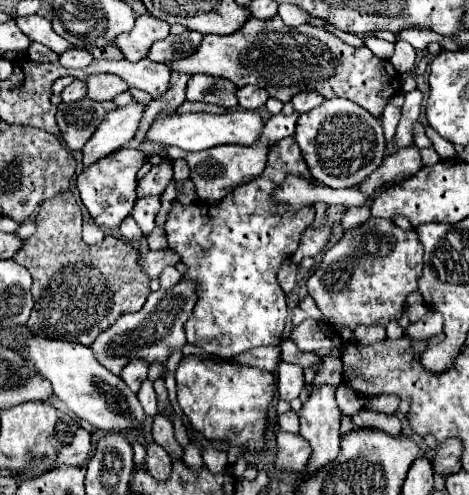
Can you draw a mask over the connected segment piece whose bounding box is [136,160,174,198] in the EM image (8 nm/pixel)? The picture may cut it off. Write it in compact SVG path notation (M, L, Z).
M164 160L158 166L152 166L152 170L140 180L140 184L136 188L138 198L148 196L148 194L158 194L160 196L166 190L168 182L172 180L172 174L174 174L174 170L172 170L170 160Z

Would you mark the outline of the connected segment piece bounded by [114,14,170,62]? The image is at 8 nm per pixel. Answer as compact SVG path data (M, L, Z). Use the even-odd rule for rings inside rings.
M144 14L144 16L138 16L136 26L128 34L120 34L114 40L114 44L124 54L126 60L136 62L136 60L142 60L148 56L148 48L154 42L164 40L168 36L168 28L170 26L166 22L162 22L150 14Z

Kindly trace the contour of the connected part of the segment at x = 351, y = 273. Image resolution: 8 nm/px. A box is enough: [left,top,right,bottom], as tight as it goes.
[308,216,422,330]

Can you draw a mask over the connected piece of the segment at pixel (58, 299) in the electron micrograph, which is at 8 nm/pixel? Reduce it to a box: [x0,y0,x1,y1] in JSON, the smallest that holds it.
[14,190,150,346]

